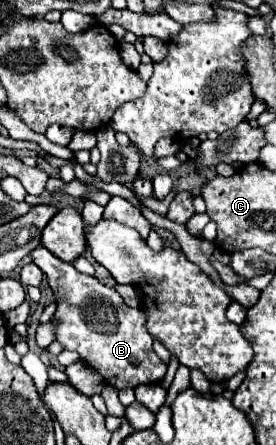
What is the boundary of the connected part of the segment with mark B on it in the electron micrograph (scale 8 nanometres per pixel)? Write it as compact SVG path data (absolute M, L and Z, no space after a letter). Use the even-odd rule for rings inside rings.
M38 247L30 255L44 275L48 275L48 283L54 289L54 335L64 349L76 351L84 363L102 373L102 379L108 385L116 385L116 389L162 383L168 365L152 349L152 335L144 325L142 309L124 305L116 289L80 273L72 263L62 263L46 247Z

